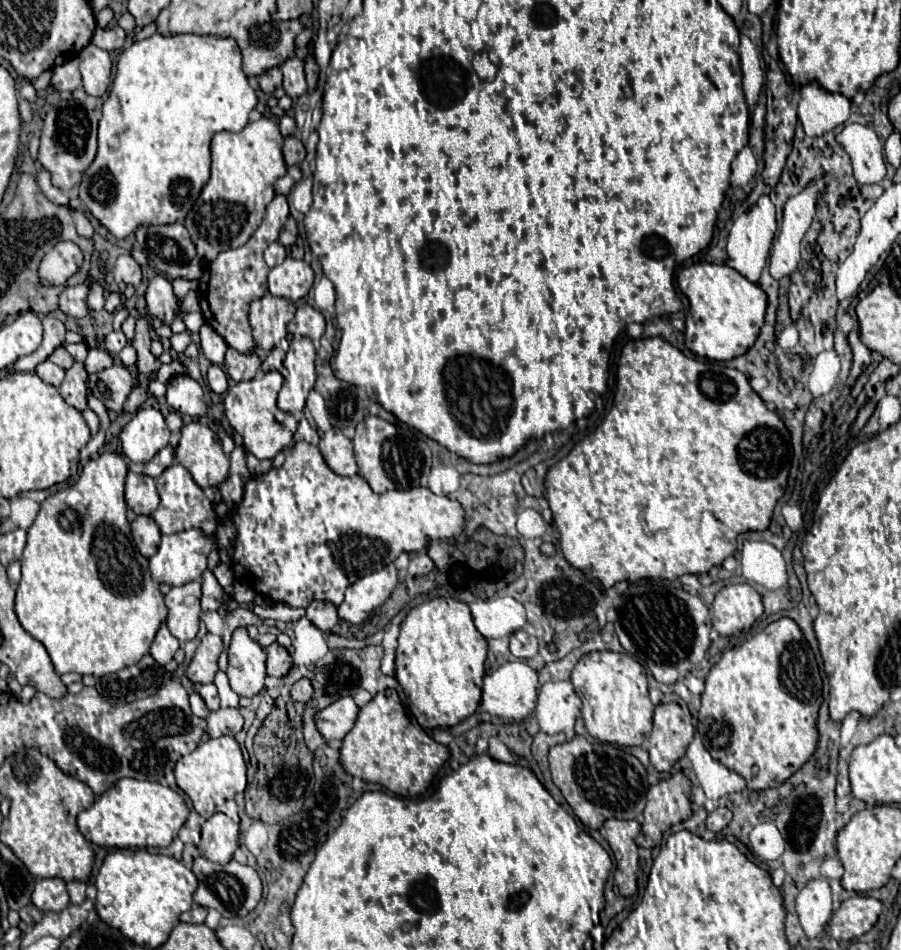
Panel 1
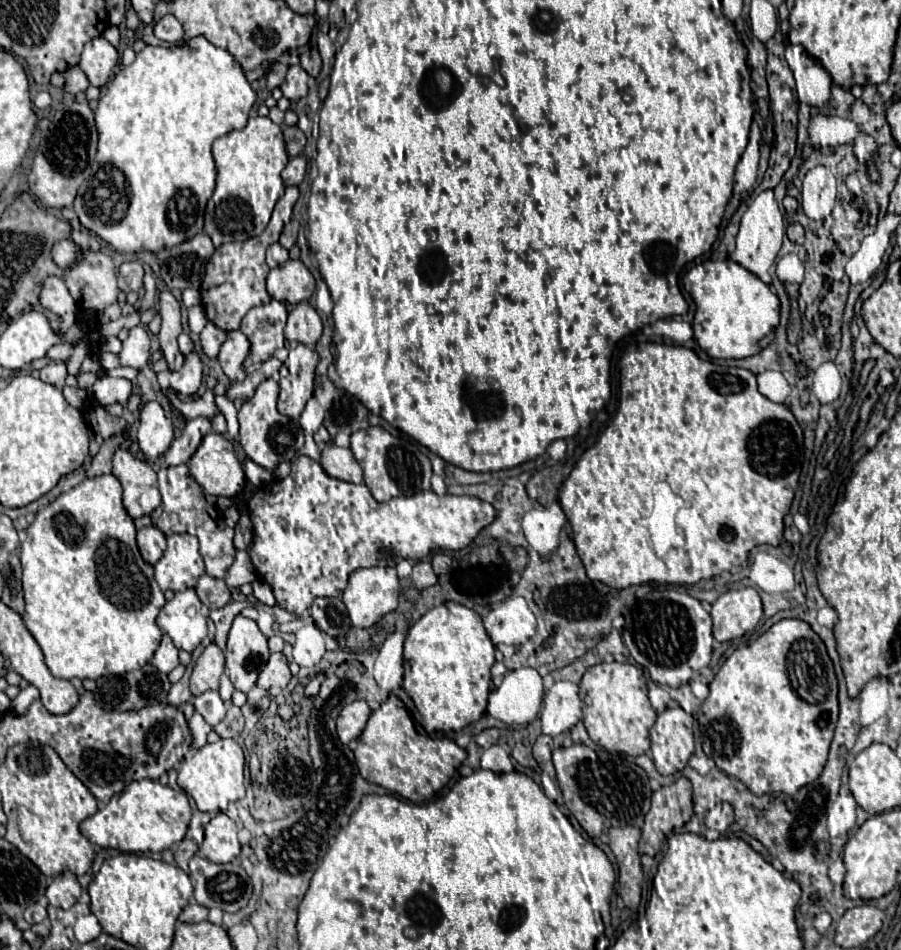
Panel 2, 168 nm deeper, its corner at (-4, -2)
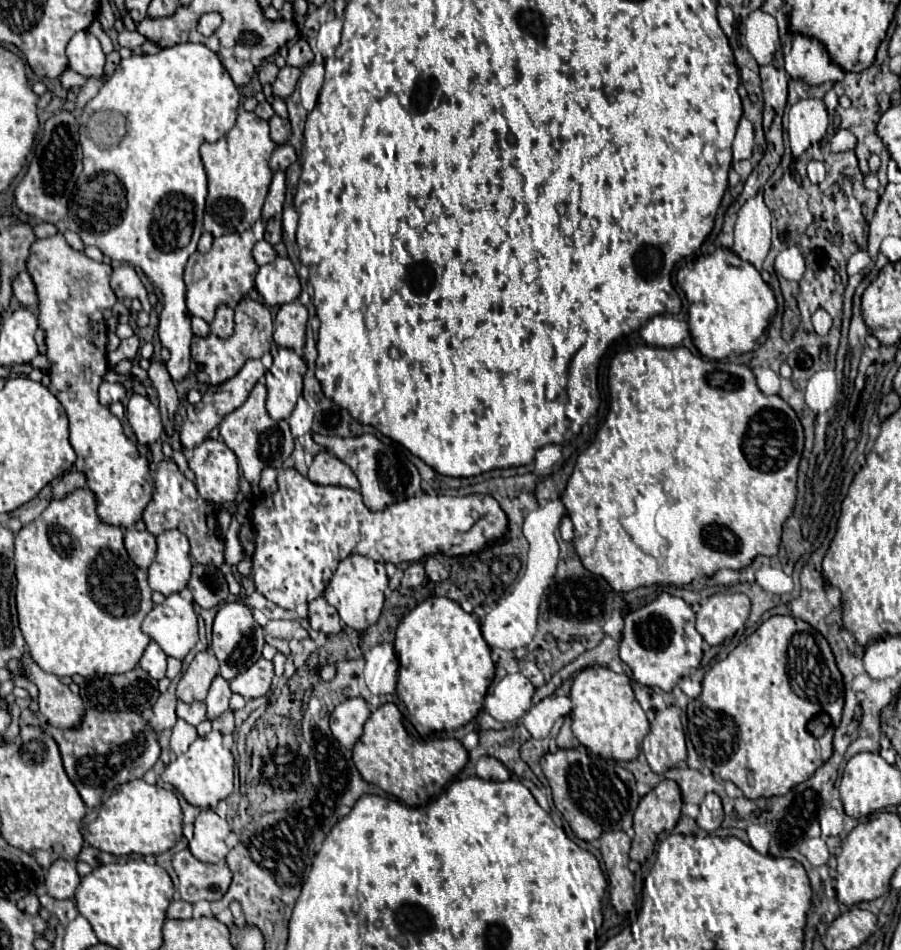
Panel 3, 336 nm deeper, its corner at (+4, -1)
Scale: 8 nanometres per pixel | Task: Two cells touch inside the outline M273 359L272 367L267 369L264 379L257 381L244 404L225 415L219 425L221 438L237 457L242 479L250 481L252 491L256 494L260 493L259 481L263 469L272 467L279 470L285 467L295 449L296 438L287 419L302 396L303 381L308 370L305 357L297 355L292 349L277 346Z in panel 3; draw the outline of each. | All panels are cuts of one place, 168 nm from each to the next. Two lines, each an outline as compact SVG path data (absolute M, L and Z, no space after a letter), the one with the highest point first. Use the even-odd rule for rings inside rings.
M277 346L274 349L274 363L267 369L264 382L267 389L266 409L274 420L287 420L294 411L298 398L302 396L303 381L308 370L304 356L297 355L295 350Z
M259 379L244 404L225 415L219 425L221 438L237 457L242 479L250 481L252 491L256 494L260 493L259 481L263 469L272 467L279 470L285 467L290 454L295 449L296 440L292 435L288 420L274 420L268 415L266 399L266 384L264 379Z

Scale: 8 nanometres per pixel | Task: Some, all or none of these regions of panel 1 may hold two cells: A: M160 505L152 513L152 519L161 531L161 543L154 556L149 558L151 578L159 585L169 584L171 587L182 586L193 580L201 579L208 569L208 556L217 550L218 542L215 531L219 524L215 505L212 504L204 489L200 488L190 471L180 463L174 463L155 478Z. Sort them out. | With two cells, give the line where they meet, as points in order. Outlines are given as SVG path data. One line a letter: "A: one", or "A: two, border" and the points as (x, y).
A: two, border (214, 533), (205, 532), (199, 527), (192, 527), (161, 535)

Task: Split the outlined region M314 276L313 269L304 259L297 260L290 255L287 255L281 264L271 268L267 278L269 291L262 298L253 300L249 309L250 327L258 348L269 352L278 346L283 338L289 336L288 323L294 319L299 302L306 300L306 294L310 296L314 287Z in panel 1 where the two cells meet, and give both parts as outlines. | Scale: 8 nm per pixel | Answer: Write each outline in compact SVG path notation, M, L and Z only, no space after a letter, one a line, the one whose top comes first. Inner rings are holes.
M287 255L281 264L271 268L268 273L269 292L273 296L299 304L306 300L306 294L310 296L314 287L314 276L313 269L304 259L297 260Z
M269 291L251 302L250 327L258 348L269 352L289 336L288 323L294 319L297 305L292 300L273 296Z

